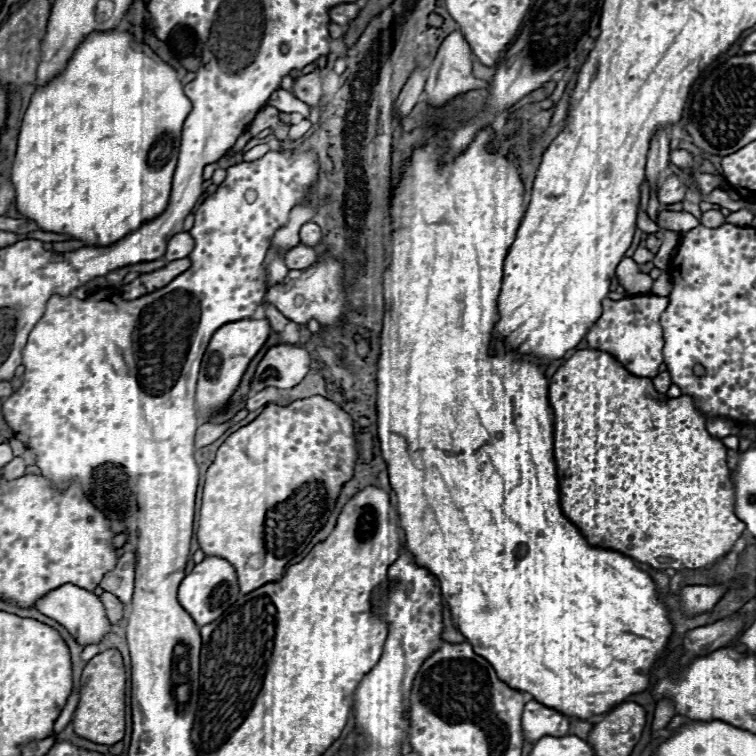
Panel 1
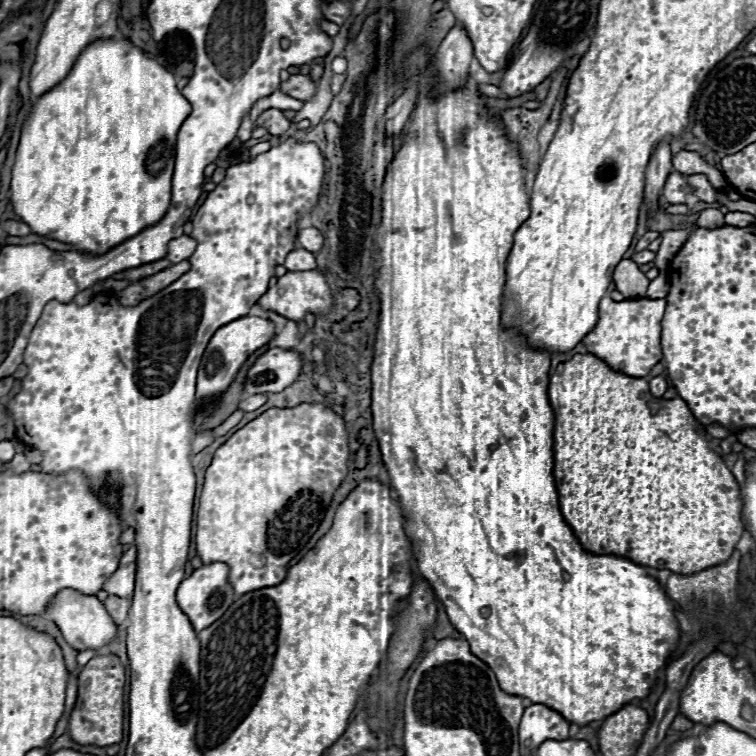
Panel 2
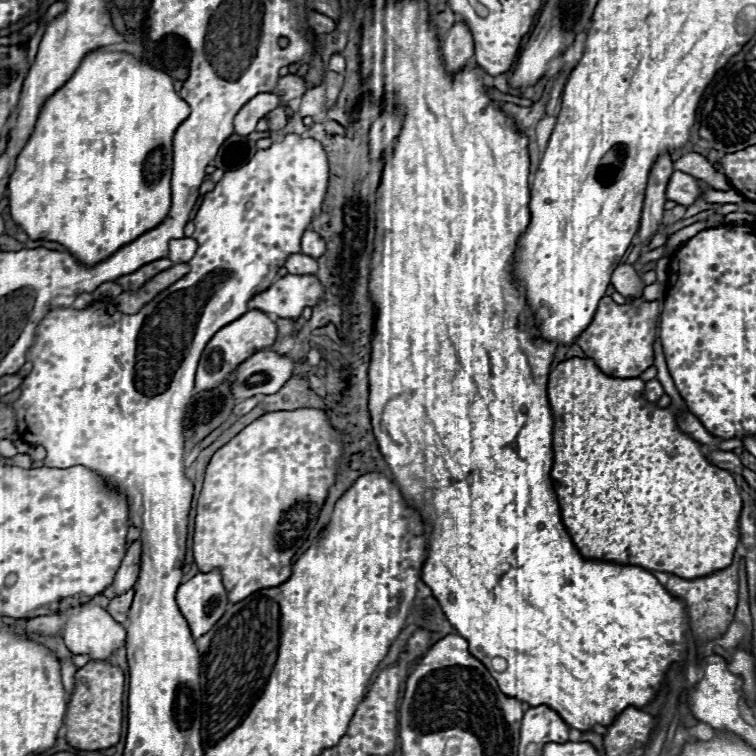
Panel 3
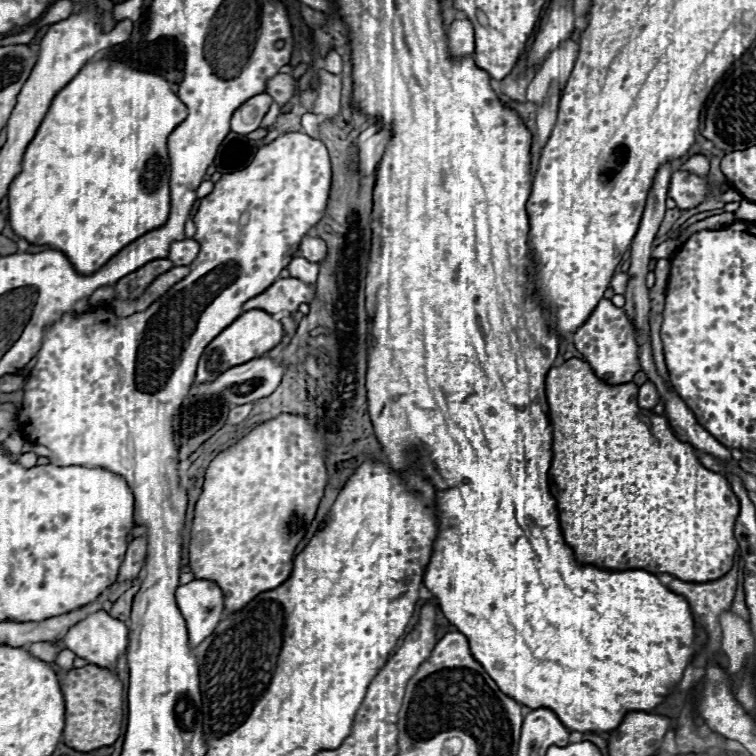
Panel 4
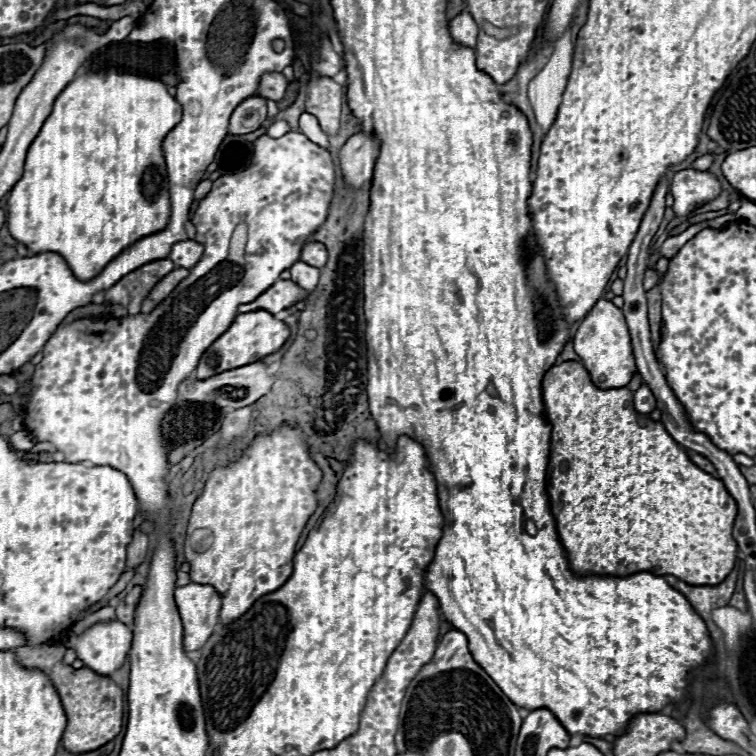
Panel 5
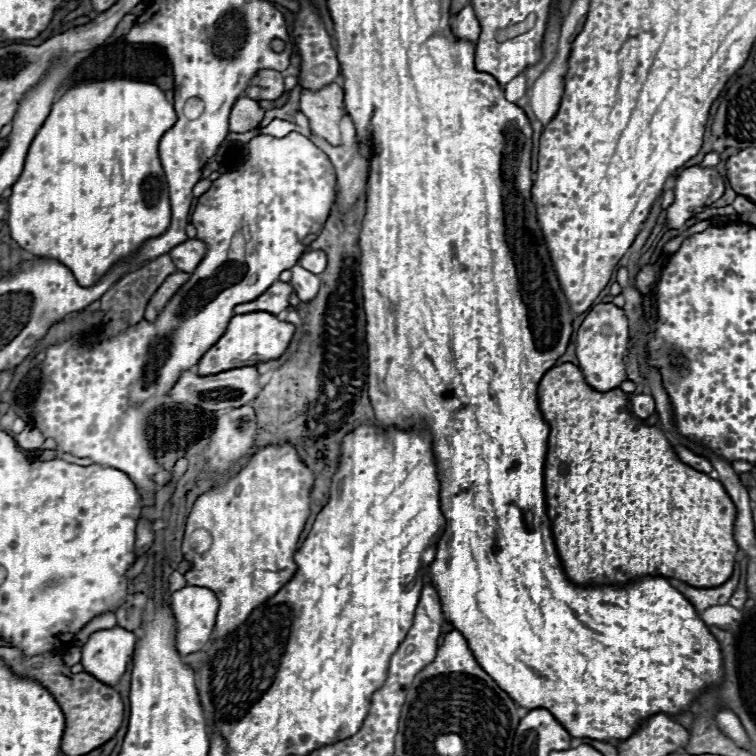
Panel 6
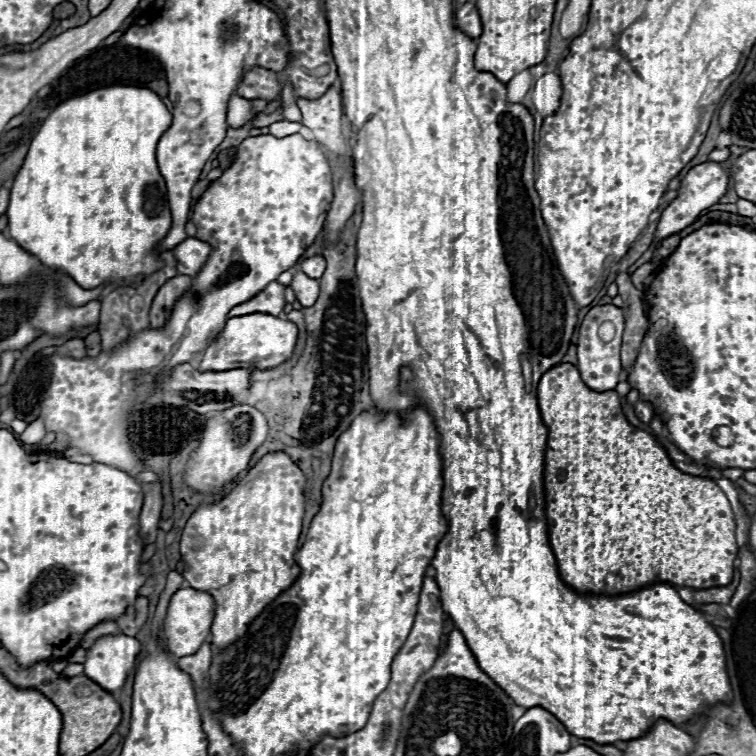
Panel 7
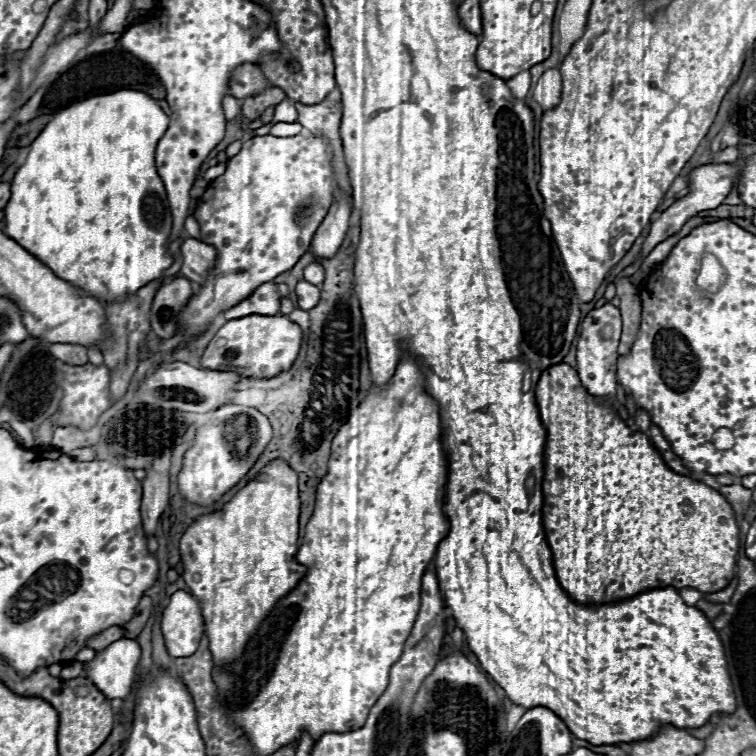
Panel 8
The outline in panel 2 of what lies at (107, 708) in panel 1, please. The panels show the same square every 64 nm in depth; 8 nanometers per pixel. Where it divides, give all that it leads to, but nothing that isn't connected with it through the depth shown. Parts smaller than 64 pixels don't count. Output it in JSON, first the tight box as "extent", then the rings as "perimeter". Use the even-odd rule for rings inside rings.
{"extent":[68,656,124,746],"perimeter":[[[94,656],[78,676],[78,698],[68,720],[70,738],[80,744],[92,746],[112,746],[122,740],[122,718],[124,718],[124,666],[118,656]]]}

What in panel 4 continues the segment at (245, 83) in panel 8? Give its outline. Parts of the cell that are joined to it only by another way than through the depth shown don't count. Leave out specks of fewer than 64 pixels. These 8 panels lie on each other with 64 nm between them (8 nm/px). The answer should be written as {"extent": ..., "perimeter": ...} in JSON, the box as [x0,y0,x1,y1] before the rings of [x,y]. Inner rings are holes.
{"extent":[266,74,296,106],"perimeter":[[[276,74],[272,80],[266,82],[266,92],[274,98],[274,102],[282,106],[292,98],[294,86],[296,86],[296,80],[290,74]]]}

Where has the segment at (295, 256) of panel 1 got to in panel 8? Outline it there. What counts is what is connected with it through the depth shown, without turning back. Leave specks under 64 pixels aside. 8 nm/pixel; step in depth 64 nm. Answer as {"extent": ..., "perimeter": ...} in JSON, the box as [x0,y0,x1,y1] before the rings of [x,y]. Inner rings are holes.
{"extent":[296,280,320,310],"perimeter":[[[300,280],[296,284],[296,298],[298,298],[298,308],[302,310],[310,310],[318,304],[320,300],[320,288],[306,282],[306,280]]]}

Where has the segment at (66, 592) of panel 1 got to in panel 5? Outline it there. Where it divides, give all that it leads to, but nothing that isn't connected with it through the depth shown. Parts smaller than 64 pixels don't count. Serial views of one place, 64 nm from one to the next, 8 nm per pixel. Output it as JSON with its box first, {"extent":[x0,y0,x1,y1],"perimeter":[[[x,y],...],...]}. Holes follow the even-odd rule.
{"extent":[64,620,132,676],"perimeter":[[[118,620],[94,624],[82,636],[70,632],[64,644],[78,652],[78,658],[86,668],[100,676],[112,676],[118,668],[122,668],[130,652],[132,630]]]}

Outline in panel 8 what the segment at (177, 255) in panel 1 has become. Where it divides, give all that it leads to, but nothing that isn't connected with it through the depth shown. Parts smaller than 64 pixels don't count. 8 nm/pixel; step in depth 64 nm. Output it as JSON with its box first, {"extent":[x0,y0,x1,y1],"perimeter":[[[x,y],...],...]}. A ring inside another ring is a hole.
{"extent":[180,238,216,284],"perimeter":[[[188,238],[182,244],[182,256],[184,256],[184,264],[180,270],[182,276],[198,284],[202,284],[210,276],[216,264],[216,248],[196,238]]]}

